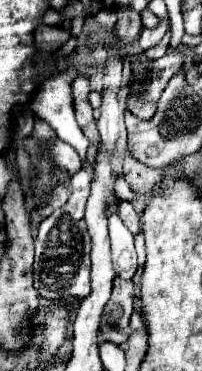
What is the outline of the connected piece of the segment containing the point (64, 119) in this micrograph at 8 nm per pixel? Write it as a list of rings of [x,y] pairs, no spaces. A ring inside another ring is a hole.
[[[72,63],[64,73],[46,79],[36,91],[30,107],[40,119],[52,125],[52,129],[58,133],[62,141],[66,141],[80,153],[86,167],[86,149],[90,143],[76,123],[72,109],[72,95],[70,95],[70,85],[76,79],[76,75],[78,75],[76,65]]]

